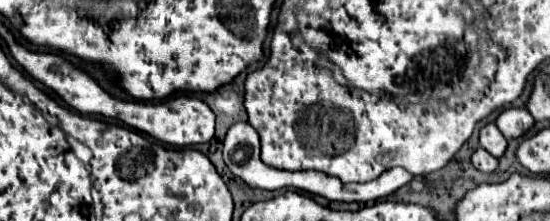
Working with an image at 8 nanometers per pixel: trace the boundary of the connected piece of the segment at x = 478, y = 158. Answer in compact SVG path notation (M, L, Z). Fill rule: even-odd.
M481 147L473 153L471 159L473 159L475 169L479 169L483 173L493 173L497 169L497 165L499 165L499 161L493 155L489 155L485 149L481 149Z

